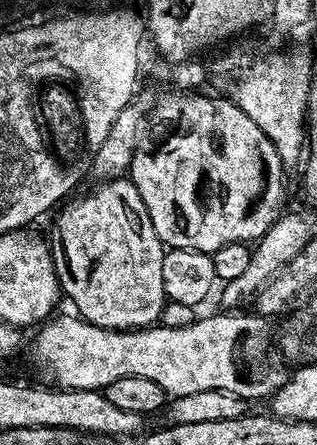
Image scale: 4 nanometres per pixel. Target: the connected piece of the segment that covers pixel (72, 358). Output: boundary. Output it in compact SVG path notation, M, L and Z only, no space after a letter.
M69 312L61 318L53 317L39 327L40 335L32 342L32 358L37 368L49 378L45 379L61 390L103 391L105 386L114 384L114 380L122 380L122 376L146 376L146 380L154 380L154 384L158 384L158 388L162 388L165 395L172 398L190 396L190 392L217 390L234 392L249 400L267 399L278 388L282 388L289 375L274 345L273 323L255 312L220 313L224 314L212 314L209 318L197 317L196 321L185 327L170 328L153 324L139 330L107 330Z

